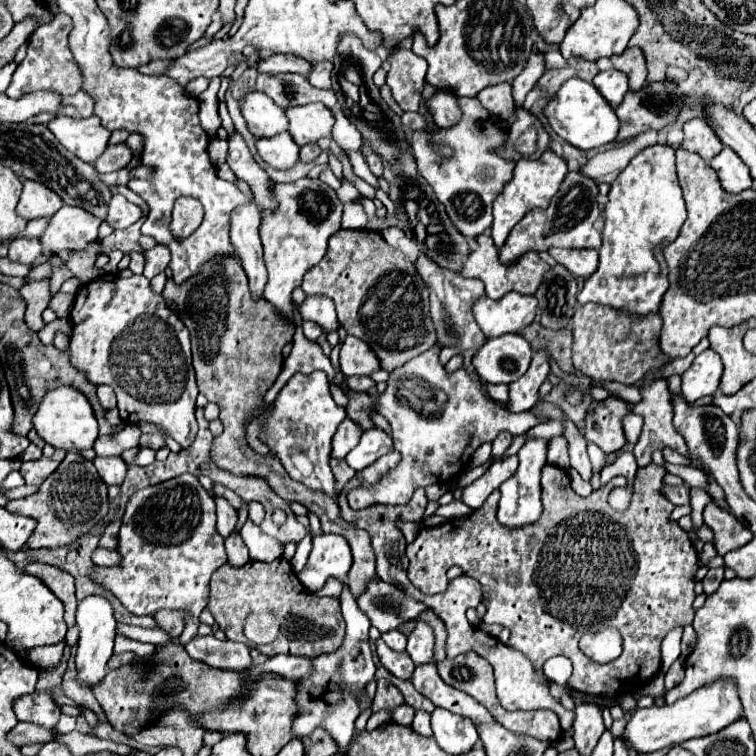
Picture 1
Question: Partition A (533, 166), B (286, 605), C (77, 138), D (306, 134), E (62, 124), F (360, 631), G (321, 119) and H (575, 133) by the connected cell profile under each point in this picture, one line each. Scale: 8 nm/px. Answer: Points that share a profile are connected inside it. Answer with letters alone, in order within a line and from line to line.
A
B
C E
D G
F
H

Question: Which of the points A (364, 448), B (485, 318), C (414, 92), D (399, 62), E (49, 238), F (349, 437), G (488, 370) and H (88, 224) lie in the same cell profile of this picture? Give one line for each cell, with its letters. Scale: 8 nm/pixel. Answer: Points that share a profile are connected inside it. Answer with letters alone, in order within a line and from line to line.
A
B
C D
E H
F
G

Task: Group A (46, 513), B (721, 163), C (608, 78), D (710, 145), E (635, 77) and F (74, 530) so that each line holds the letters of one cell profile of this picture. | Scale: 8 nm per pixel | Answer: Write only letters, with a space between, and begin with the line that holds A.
A F
B
C
D
E

